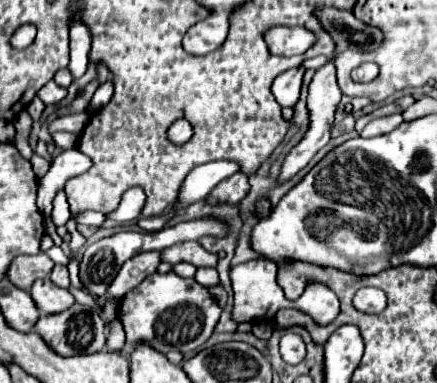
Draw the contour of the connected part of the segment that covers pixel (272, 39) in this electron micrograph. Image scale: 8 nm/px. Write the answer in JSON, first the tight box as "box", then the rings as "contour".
{"box":[264,26,314,57],"contour":[[[276,26],[265,33],[264,41],[274,55],[292,57],[292,55],[304,55],[312,47],[314,37],[304,27]]]}

